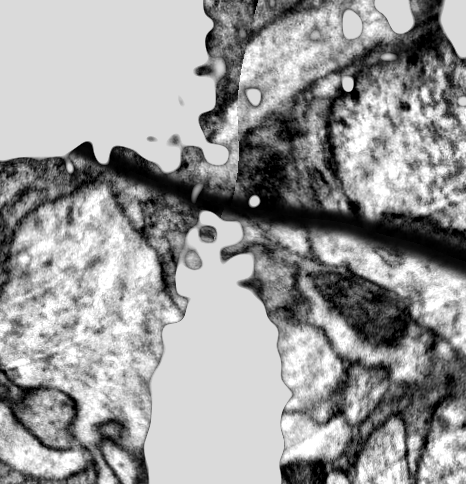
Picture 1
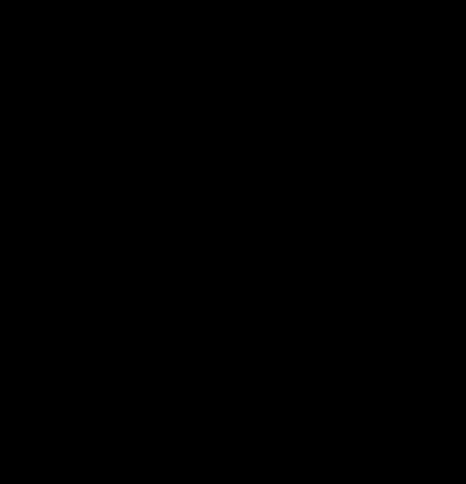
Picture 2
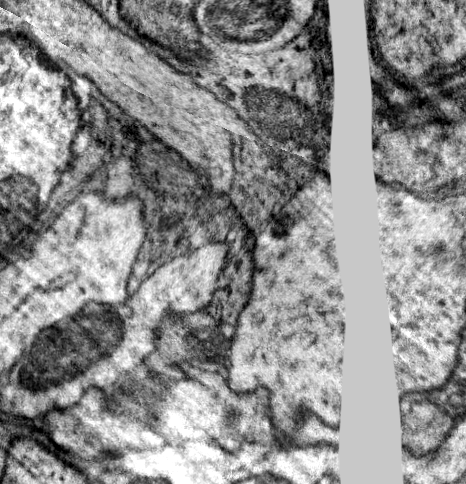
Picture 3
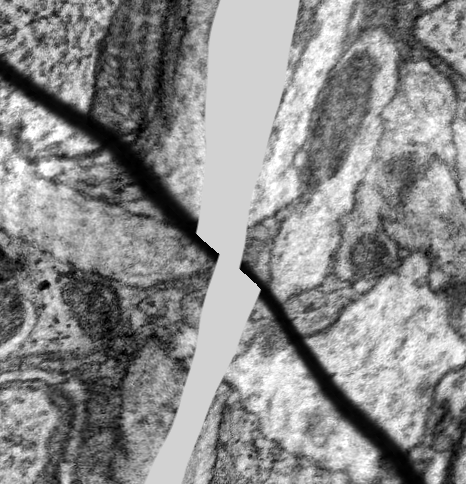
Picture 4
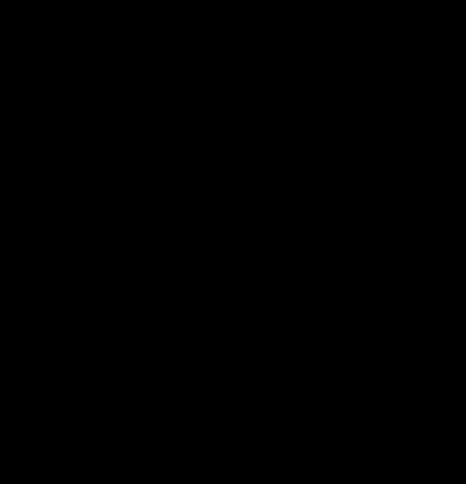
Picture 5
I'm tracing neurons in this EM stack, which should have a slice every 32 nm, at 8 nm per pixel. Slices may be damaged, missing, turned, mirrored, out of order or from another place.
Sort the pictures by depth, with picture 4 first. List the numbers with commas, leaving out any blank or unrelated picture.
4, 3, 1

